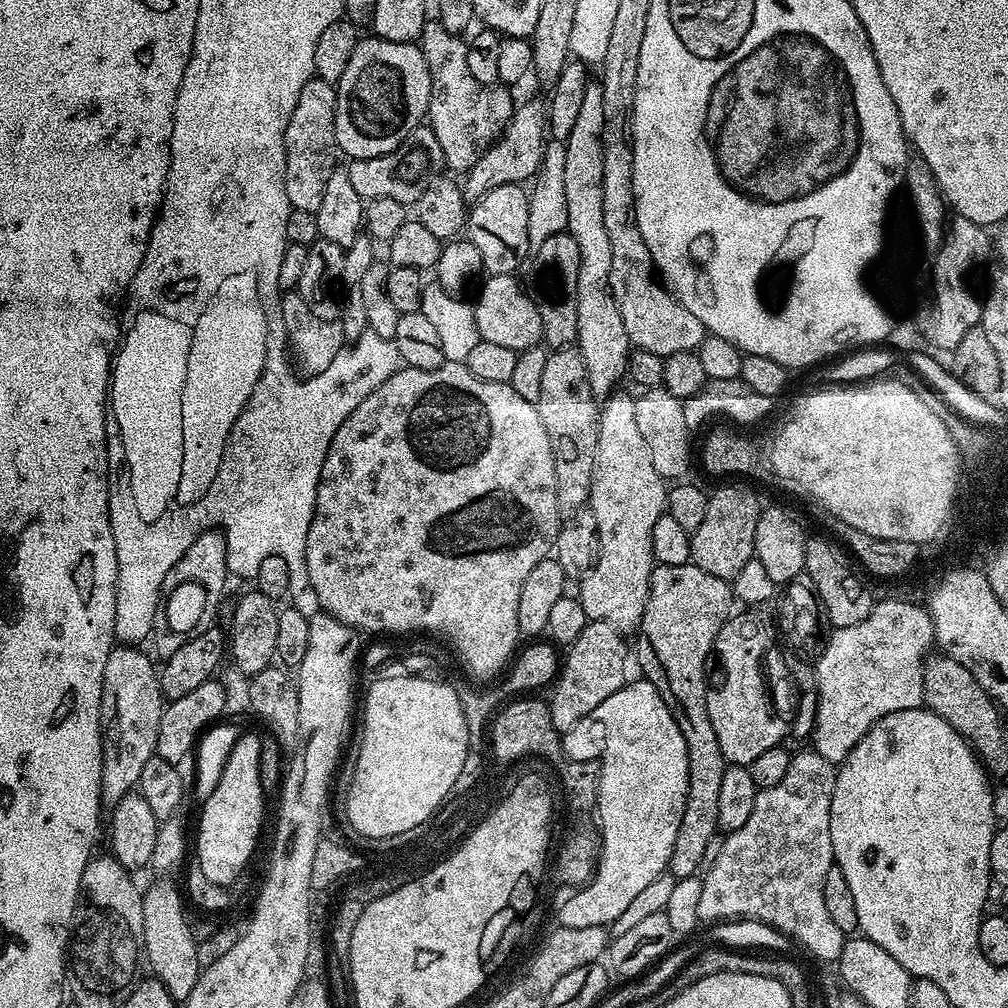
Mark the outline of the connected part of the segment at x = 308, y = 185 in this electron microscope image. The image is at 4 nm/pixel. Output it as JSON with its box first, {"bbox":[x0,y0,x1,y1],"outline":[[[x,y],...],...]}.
{"bbox":[284,78,337,212],"outline":[[[313,78],[302,86],[302,94],[298,94],[298,106],[294,106],[294,114],[290,114],[290,122],[286,126],[284,145],[286,146],[286,198],[293,208],[316,212],[322,206],[322,194],[326,190],[326,182],[330,182],[332,173],[337,171],[336,156],[336,90],[325,80]]]}

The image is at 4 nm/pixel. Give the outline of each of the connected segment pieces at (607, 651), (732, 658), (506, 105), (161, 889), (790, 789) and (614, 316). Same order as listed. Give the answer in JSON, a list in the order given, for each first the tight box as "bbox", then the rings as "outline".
[{"bbox":[547,620,630,734],"outline":[[[589,620],[586,630],[578,634],[578,638],[572,644],[567,645],[566,655],[562,660],[562,667],[551,685],[552,700],[547,701],[550,710],[550,718],[554,722],[557,732],[563,734],[569,732],[590,710],[602,706],[610,694],[614,694],[626,683],[624,671],[628,668],[630,652],[624,649],[625,637],[610,622],[601,620]]]},{"bbox":[706,614,790,766],"outline":[[[733,614],[718,630],[718,638],[714,645],[715,659],[720,659],[720,672],[724,677],[720,685],[713,687],[706,694],[706,714],[710,714],[710,722],[714,725],[714,735],[718,738],[718,746],[722,746],[725,761],[732,766],[747,766],[754,762],[766,750],[779,748],[785,743],[790,732],[789,724],[780,724],[772,712],[768,712],[768,700],[764,700],[764,688],[760,688],[760,652],[764,652],[764,623],[756,616],[739,616]]]},{"bbox":[418,18,514,174],"outline":[[[436,18],[424,25],[418,41],[420,53],[426,58],[432,79],[432,97],[428,103],[427,123],[432,129],[438,146],[442,146],[445,165],[459,174],[482,158],[486,149],[502,135],[514,111],[512,96],[507,87],[479,84],[466,66],[465,37],[450,33]]]},{"bbox":[142,876,202,1002],"outline":[[[160,876],[156,880],[142,894],[142,950],[155,979],[163,982],[173,1000],[183,1002],[197,984],[202,971],[197,958],[198,942],[192,936],[191,929],[186,926],[188,914],[182,908],[184,900],[181,891],[173,890],[174,880],[168,876]]]},{"bbox":[698,750,846,962],"outline":[[[815,750],[796,752],[790,762],[790,770],[778,786],[761,788],[754,798],[754,810],[750,818],[738,830],[723,837],[724,845],[712,865],[707,865],[700,885],[702,898],[698,902],[701,921],[733,921],[741,918],[760,920],[791,937],[805,953],[812,953],[829,962],[839,961],[846,933],[838,930],[826,910],[822,899],[822,882],[826,882],[826,870],[834,867],[830,842],[830,798],[834,794],[837,765],[832,764]]]},{"bbox":[562,79,630,398],"outline":[[[589,79],[586,95],[574,130],[570,130],[564,141],[566,150],[566,174],[562,182],[566,190],[566,231],[578,242],[578,278],[574,281],[576,309],[578,310],[578,334],[575,347],[586,362],[586,378],[590,378],[590,390],[597,398],[607,398],[617,391],[616,384],[625,379],[628,371],[630,345],[626,326],[622,326],[622,314],[618,314],[612,289],[608,287],[610,278],[610,238],[606,234],[606,222],[602,222],[602,130],[604,129],[602,107],[602,86],[599,79]]]}]

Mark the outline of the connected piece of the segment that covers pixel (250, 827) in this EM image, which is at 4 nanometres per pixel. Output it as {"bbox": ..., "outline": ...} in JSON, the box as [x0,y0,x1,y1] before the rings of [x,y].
{"bbox":[194,731,266,886],"outline":[[[245,731],[234,742],[226,766],[222,766],[222,778],[218,786],[204,801],[200,812],[200,829],[196,832],[194,860],[210,880],[223,886],[231,886],[248,864],[256,839],[260,836],[260,823],[264,820],[266,797],[262,790],[260,763],[262,762],[261,737]]]}

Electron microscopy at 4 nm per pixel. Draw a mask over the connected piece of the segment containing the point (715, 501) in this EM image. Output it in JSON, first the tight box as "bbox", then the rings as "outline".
{"bbox":[690,488,762,582],"outline":[[[720,488],[708,497],[706,519],[702,526],[690,534],[692,541],[691,563],[697,564],[706,574],[731,582],[738,570],[755,557],[754,530],[758,530],[758,518],[762,503],[748,488]]]}

